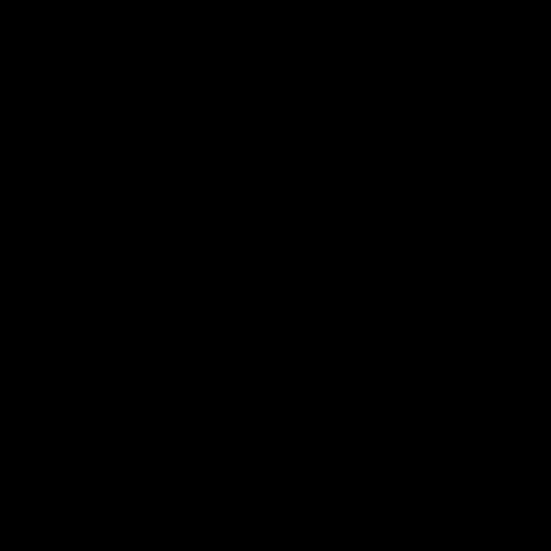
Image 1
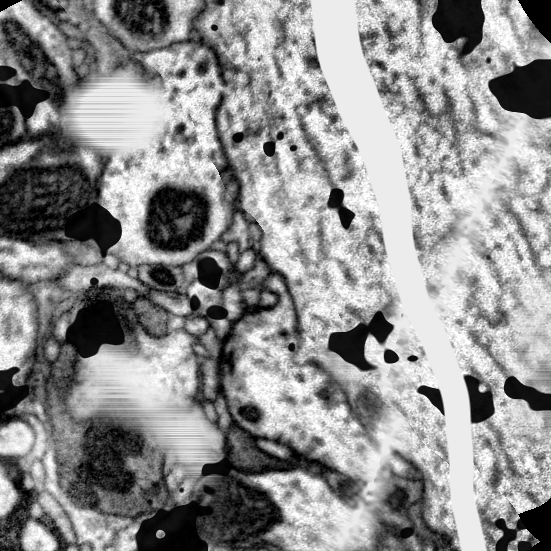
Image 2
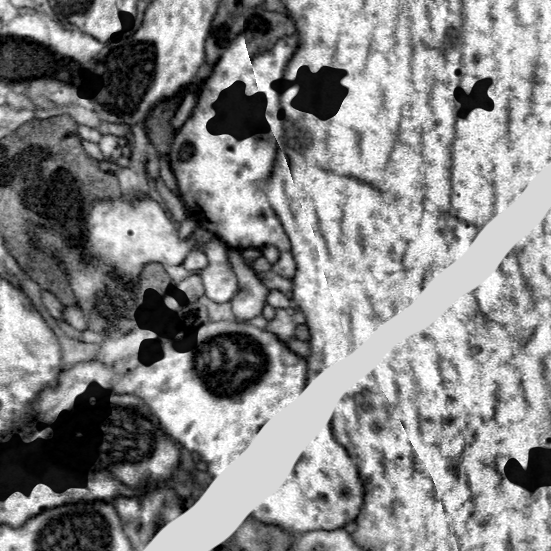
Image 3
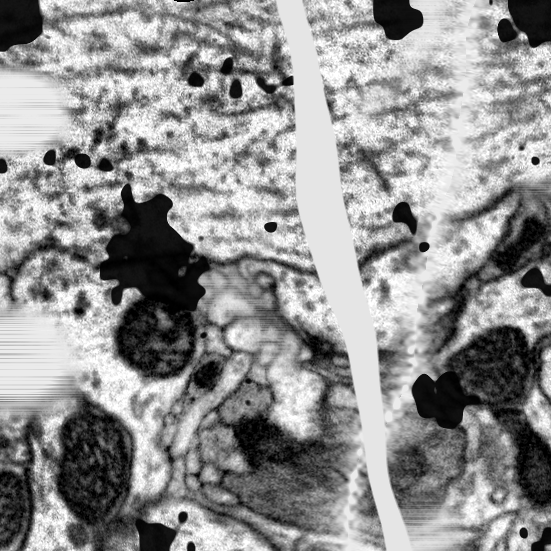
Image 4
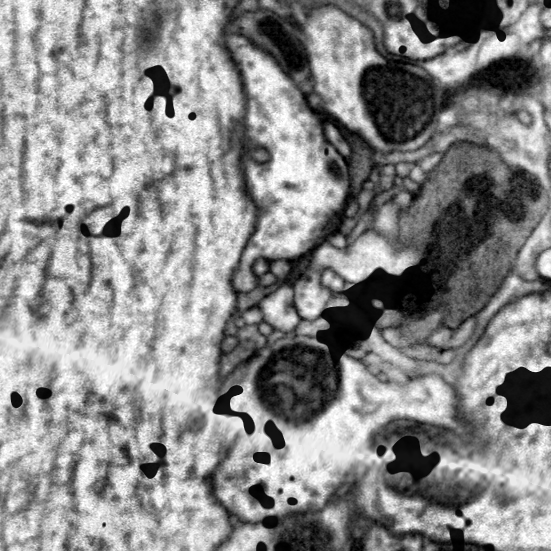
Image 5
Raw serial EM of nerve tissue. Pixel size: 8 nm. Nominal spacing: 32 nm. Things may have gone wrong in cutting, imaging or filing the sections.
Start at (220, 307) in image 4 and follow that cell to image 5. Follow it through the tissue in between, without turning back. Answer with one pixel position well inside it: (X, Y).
(278, 309)

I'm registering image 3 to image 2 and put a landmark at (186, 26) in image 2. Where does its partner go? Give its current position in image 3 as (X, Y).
(347, 538)

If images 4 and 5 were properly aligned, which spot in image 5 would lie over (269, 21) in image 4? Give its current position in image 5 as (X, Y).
(5, 224)

